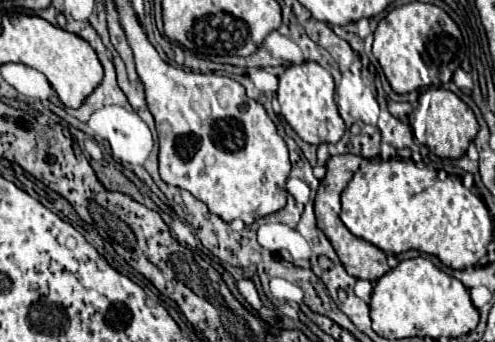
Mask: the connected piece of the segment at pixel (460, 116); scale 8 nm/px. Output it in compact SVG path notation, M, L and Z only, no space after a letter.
M431 86L420 94L409 124L417 142L442 159L460 159L462 155L466 155L470 141L478 133L478 121L472 109L458 95L443 87Z

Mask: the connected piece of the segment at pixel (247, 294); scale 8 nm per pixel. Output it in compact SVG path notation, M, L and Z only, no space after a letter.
M240 279L238 281L238 291L240 295L254 307L254 309L260 309L260 297L258 297L258 291L256 291L256 285L250 281L250 279Z

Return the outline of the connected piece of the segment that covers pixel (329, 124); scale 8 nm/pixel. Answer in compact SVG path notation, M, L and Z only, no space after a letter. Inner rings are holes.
M304 61L300 65L290 65L280 75L278 101L282 107L282 117L286 123L310 145L338 143L344 135L344 121L334 103L334 79L332 75L314 61Z

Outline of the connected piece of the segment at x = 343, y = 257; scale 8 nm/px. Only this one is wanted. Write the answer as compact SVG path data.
M336 155L328 161L326 165L326 177L320 181L318 193L316 193L316 201L314 201L314 211L316 211L316 219L318 219L318 227L324 231L324 235L328 237L328 241L334 245L344 269L348 271L348 275L356 277L356 279L366 279L366 281L378 281L382 275L386 275L390 271L388 263L386 263L386 255L374 247L372 243L354 237L346 225L340 221L340 195L344 191L344 187L350 183L350 179L354 177L354 173L360 169L360 161L362 157L356 155Z

